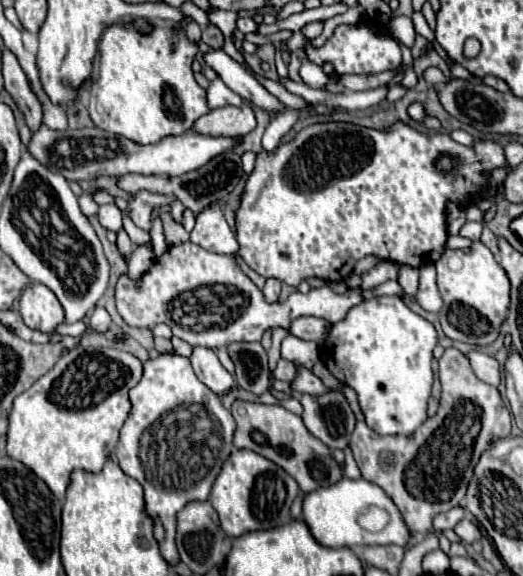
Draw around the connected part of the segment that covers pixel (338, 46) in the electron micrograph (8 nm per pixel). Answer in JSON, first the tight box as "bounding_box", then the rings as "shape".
{"bounding_box":[306,25,402,75],"shape":[[[340,25],[334,35],[326,41],[324,47],[308,47],[306,49],[308,59],[322,65],[324,61],[334,63],[338,75],[352,75],[352,73],[382,73],[386,69],[394,69],[402,63],[400,47],[394,39],[390,39],[386,33],[376,31],[370,25],[352,27],[352,25]]]}

